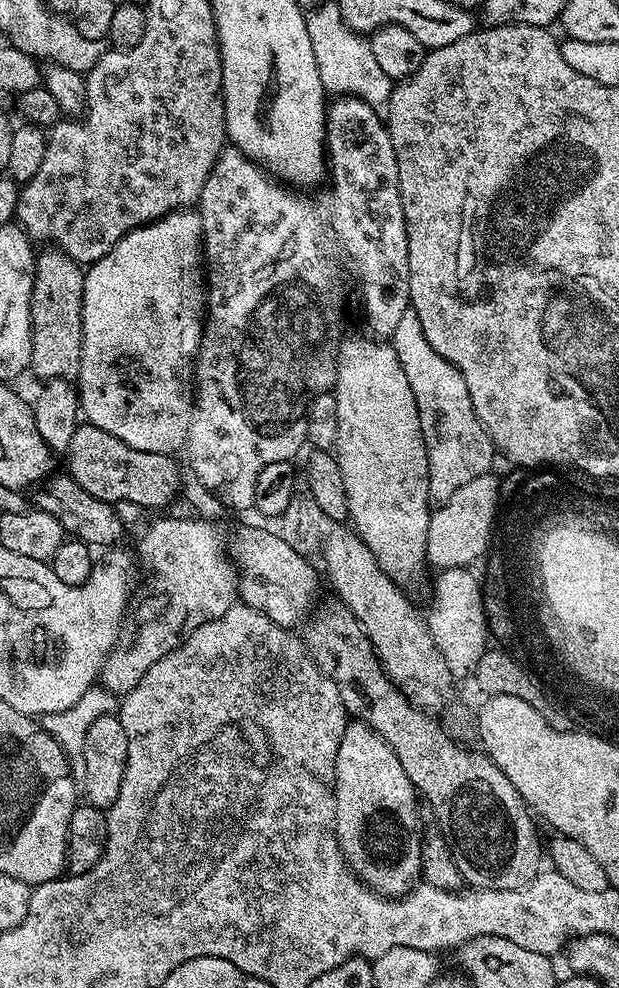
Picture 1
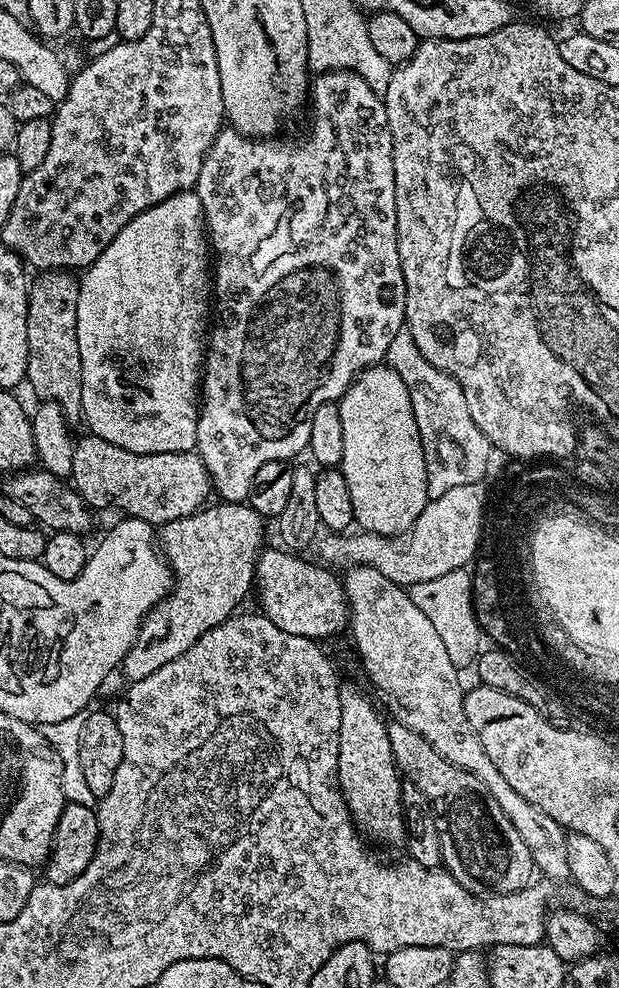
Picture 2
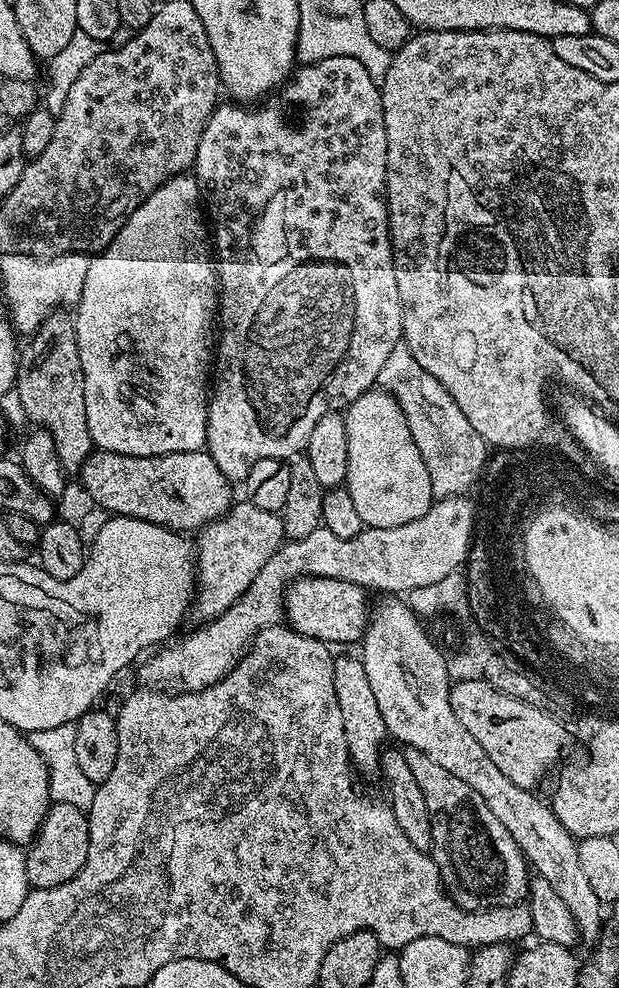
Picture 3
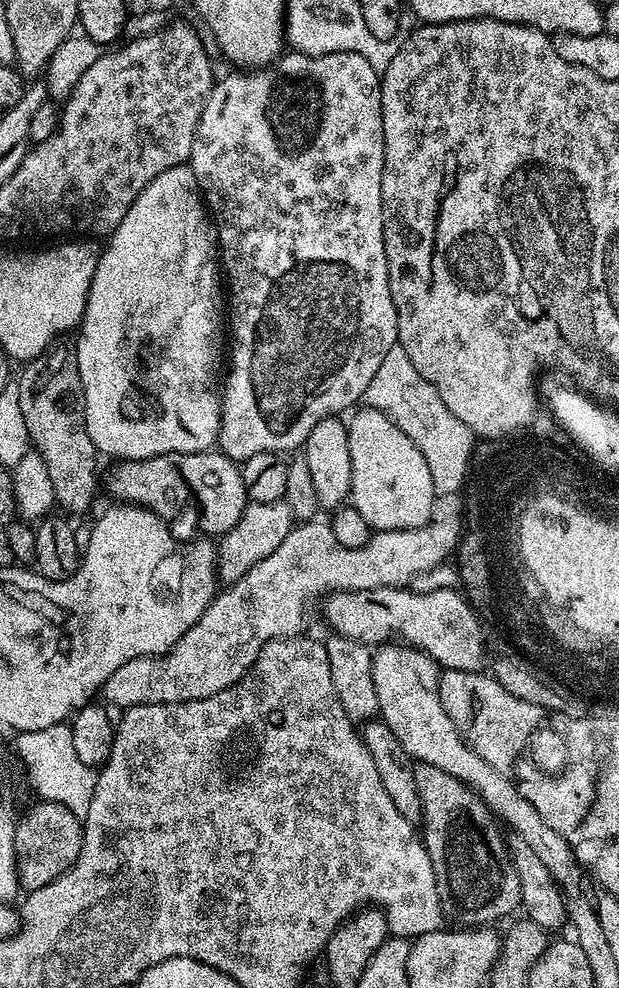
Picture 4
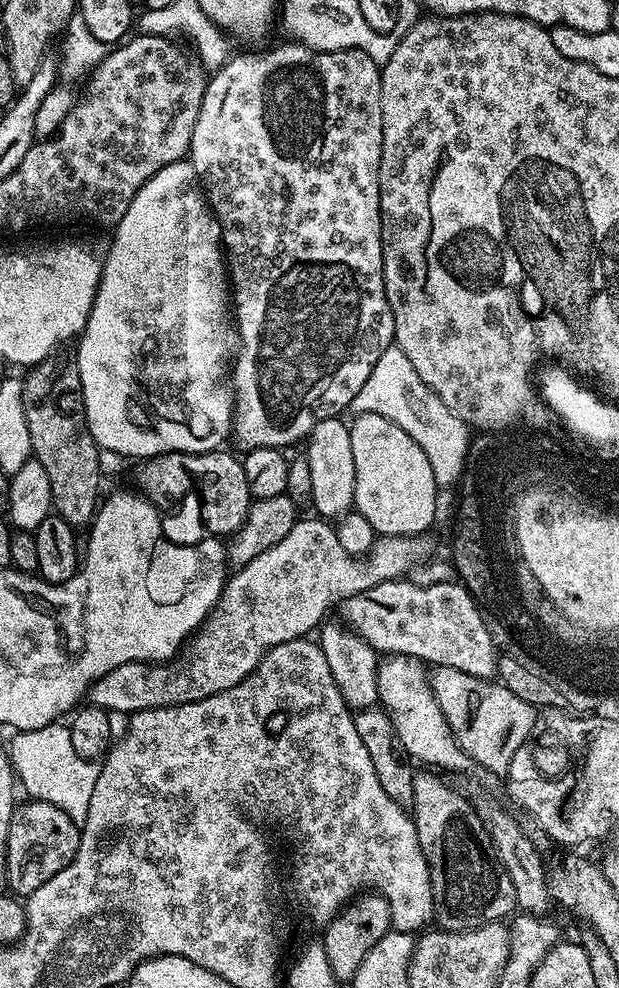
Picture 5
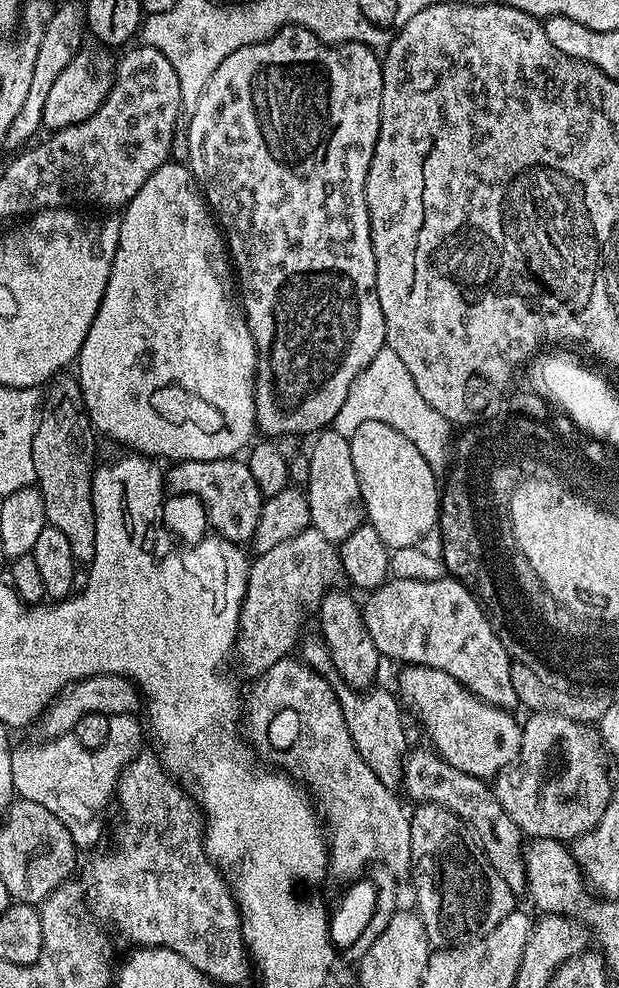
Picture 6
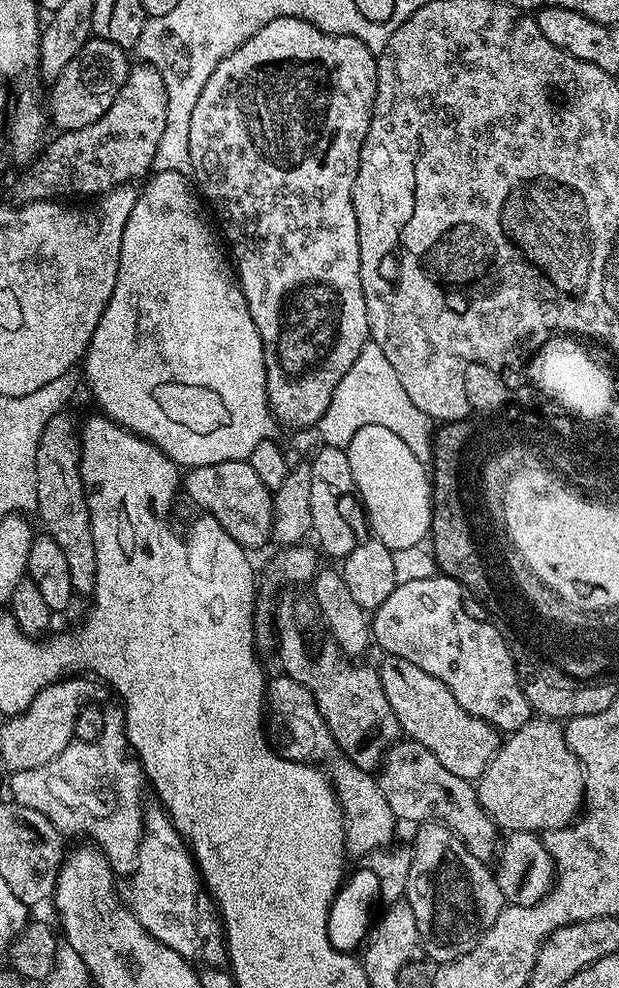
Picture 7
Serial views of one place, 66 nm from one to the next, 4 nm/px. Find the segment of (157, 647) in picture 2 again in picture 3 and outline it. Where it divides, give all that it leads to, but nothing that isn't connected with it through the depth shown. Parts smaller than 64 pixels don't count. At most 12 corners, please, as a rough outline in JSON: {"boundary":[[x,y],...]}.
{"boundary":[[246,498],[199,529],[194,616],[217,620],[286,540]]}

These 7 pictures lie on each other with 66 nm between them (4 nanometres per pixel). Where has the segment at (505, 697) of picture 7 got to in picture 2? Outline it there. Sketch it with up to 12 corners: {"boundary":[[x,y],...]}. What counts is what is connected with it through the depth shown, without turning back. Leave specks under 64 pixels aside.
{"boundary":[[265,547],[254,588],[278,630],[317,642],[350,624],[343,579]]}

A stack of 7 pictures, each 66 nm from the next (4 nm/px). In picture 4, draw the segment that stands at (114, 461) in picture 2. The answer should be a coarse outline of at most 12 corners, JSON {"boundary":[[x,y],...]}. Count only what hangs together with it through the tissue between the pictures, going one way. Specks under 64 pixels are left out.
{"boundary":[[219,450],[116,460],[108,492],[165,522],[196,495],[219,538],[250,503]]}

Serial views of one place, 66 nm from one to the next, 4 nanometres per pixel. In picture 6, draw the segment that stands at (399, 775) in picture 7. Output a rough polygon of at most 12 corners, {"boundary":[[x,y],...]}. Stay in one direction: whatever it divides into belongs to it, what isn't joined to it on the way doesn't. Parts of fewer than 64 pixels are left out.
{"boundary":[[431,747],[407,757],[403,795],[468,825],[513,894],[526,837],[495,791]]}

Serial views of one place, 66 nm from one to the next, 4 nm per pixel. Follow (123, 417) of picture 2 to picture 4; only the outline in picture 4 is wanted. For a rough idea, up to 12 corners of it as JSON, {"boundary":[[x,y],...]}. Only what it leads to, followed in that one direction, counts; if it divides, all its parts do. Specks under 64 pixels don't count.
{"boundary":[[191,167],[126,210],[74,341],[97,453],[220,438],[226,304]]}

